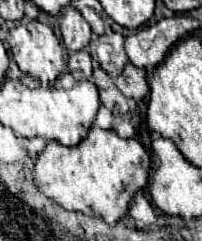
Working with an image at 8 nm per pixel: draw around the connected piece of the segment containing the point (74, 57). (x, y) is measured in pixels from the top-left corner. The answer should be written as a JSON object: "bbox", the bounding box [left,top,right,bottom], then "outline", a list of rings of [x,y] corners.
{"bbox":[68,50,92,80],"outline":[[[86,50],[70,54],[70,58],[68,58],[68,72],[76,80],[90,80],[92,78],[92,58],[88,56]]]}

